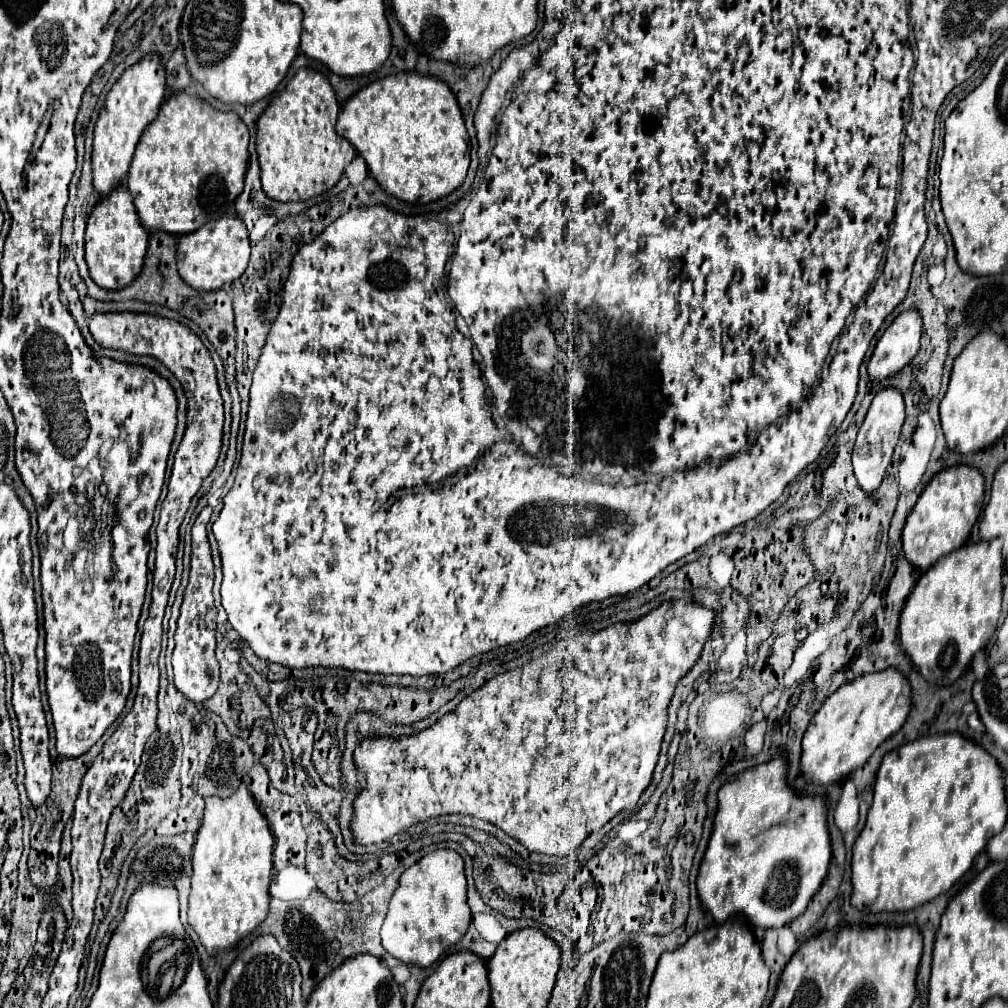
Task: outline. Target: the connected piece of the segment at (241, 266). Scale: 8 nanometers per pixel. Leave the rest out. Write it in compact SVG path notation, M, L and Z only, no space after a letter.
M223 216L219 220L207 222L203 228L181 236L177 246L177 266L179 274L195 290L213 292L223 288L225 284L235 282L243 276L249 262L249 232L243 220Z

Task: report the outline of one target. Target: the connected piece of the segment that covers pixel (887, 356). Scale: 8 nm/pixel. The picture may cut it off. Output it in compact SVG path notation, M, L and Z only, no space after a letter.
M907 310L879 338L867 364L871 380L885 380L903 370L917 354L921 338L921 316L917 310Z

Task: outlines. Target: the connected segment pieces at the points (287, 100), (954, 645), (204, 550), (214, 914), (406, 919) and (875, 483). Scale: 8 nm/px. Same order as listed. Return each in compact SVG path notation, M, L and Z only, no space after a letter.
M309 68L297 70L285 90L257 120L257 154L263 192L277 202L309 200L333 188L345 166L355 158L355 148L335 132L339 102L329 80Z
M1001 540L961 546L939 558L915 584L901 612L899 636L921 676L939 686L949 686L969 666L975 652L983 650L997 630L1001 614Z
M197 518L193 524L193 544L191 544L191 574L185 588L185 598L181 604L181 616L175 630L175 650L173 650L173 672L175 688L193 702L205 702L211 698L219 686L219 662L215 658L215 612L213 612L213 562L207 540L209 518Z
M239 786L239 790L229 798L207 798L205 816L193 846L193 886L189 896L189 926L197 932L209 956L217 956L235 946L241 938L251 934L267 916L269 884L273 870L271 852L273 852L273 834L245 786Z
M435 850L431 854L425 854L421 860L417 860L417 864L409 866L401 880L399 880L399 888L395 890L383 928L381 928L381 942L383 948L397 960L407 960L415 966L427 968L433 962L437 962L445 950L453 944L457 944L467 928L471 924L471 910L467 904L467 880L465 880L465 872L463 872L463 860L455 850Z
M897 388L879 390L877 396L873 398L871 406L869 406L869 412L867 412L861 428L859 428L859 434L857 434L857 440L855 440L855 448L853 448L855 478L857 478L857 482L859 482L859 486L861 486L861 490L865 494L873 494L881 486L885 470L891 464L893 448L895 448L895 444L899 440L903 420L905 420L903 394Z

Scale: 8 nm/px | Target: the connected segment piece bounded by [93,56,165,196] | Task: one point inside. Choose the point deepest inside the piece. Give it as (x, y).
(133, 103)

